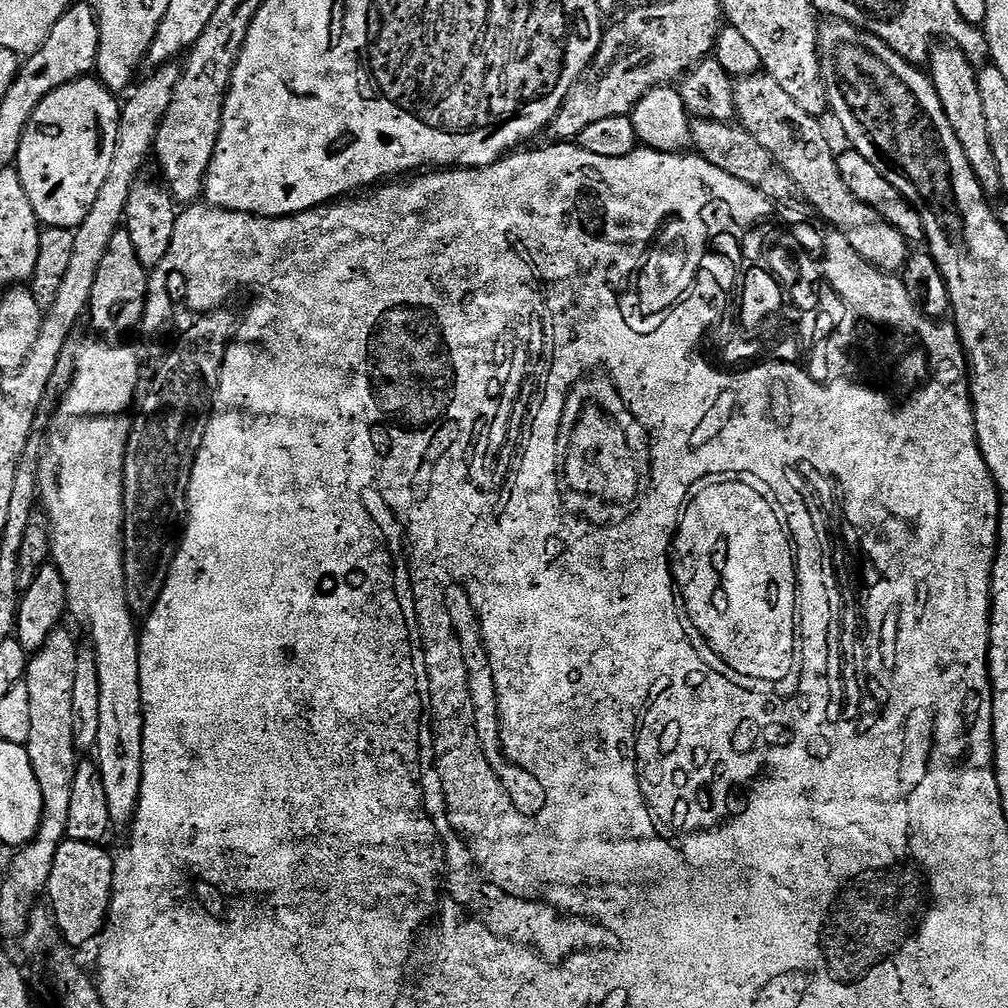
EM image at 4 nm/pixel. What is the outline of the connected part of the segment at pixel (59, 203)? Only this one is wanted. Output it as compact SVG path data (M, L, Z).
M81 78L55 88L41 102L38 110L34 110L24 131L14 167L41 225L74 230L84 221L86 214L90 214L90 206L94 206L94 198L98 198L98 190L102 190L102 182L106 182L106 174L110 174L110 162L118 142L121 111L121 101L96 78Z

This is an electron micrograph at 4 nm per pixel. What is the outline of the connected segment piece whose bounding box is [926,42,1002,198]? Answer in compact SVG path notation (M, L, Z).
M940 42L928 53L926 72L942 102L946 122L950 122L950 130L954 130L954 138L958 138L958 146L962 146L966 162L970 162L984 195L989 198L1001 195L1000 171L994 158L994 146L990 142L990 126L986 126L986 110L982 107L982 96L976 81L977 69L955 44Z

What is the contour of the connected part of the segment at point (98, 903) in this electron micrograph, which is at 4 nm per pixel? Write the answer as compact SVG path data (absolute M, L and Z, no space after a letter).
M67 838L56 846L46 900L48 896L47 903L65 944L79 950L83 944L90 943L92 939L95 941L103 933L108 907L112 901L113 882L114 856L111 851L108 853L104 846Z

